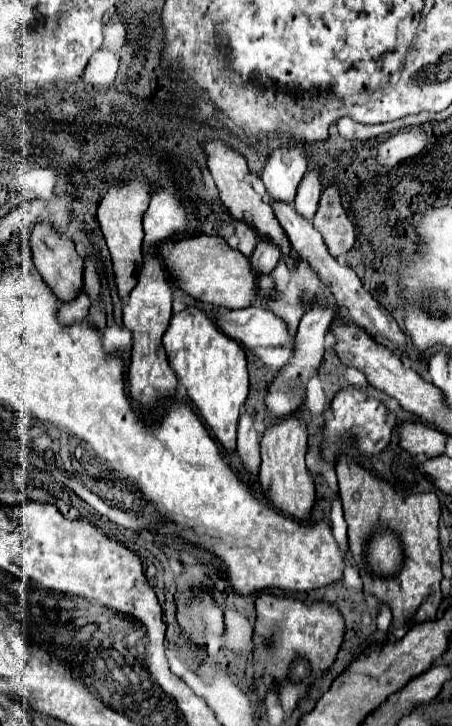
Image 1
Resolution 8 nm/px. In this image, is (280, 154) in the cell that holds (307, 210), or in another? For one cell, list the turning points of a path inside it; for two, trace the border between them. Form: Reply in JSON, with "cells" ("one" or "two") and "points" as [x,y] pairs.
{"cells":"two","points":[[294,204],[299,183],[302,181],[304,174],[308,171],[308,168],[310,167]]}

